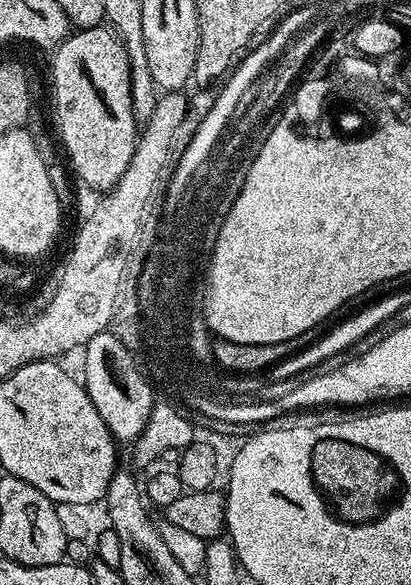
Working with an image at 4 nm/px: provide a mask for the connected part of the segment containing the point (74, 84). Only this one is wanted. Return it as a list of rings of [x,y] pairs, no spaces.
[[[101,25],[85,27],[69,34],[68,38],[55,48],[54,54],[56,56],[52,59],[52,95],[56,98],[56,123],[60,126],[59,142],[66,152],[71,170],[80,174],[81,181],[86,186],[93,187],[96,193],[107,193],[120,180],[122,173],[126,173],[138,138],[138,120],[132,108],[130,65],[126,49],[107,26]]]

